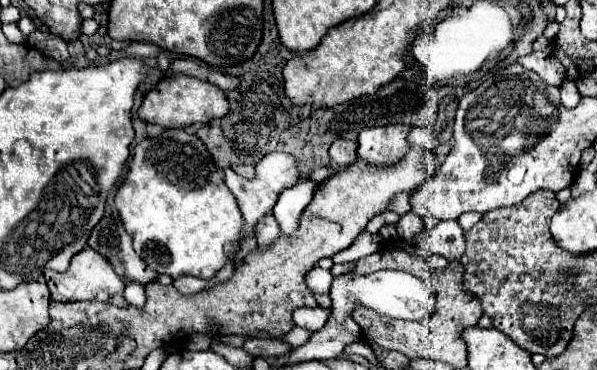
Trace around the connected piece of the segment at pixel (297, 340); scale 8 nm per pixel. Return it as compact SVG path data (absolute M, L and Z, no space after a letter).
M295 327L293 331L289 331L285 337L283 337L283 341L287 341L291 347L301 347L301 345L305 345L305 341L311 337L311 331L307 331L307 329L301 329L301 327Z

